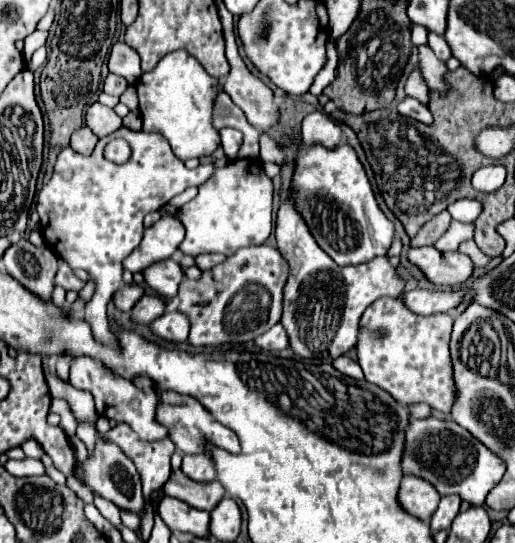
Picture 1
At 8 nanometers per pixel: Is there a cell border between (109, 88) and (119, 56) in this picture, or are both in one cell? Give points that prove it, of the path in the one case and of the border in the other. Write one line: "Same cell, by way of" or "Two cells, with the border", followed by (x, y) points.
Two cells, with the border (110, 73), (116, 74), (116, 76), (121, 76), (122, 78), (124, 78), (124, 80), (128, 81), (129, 85)

